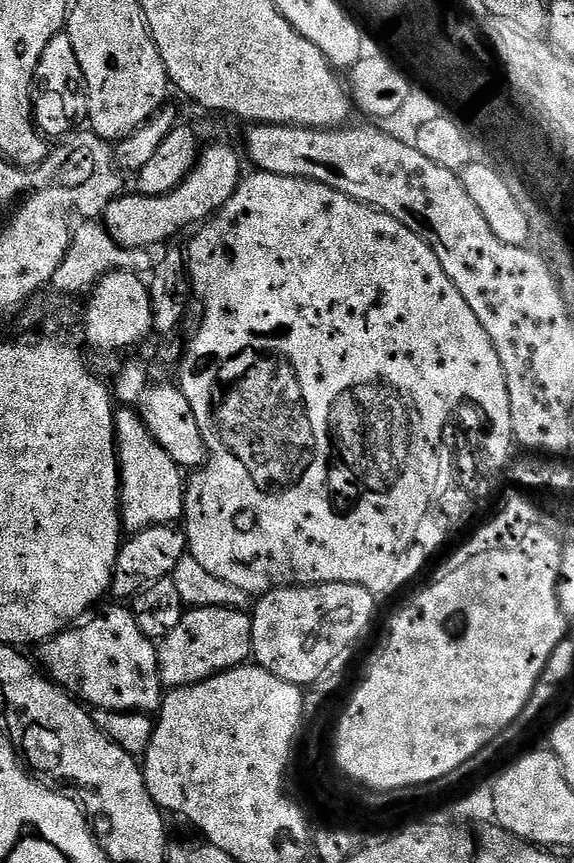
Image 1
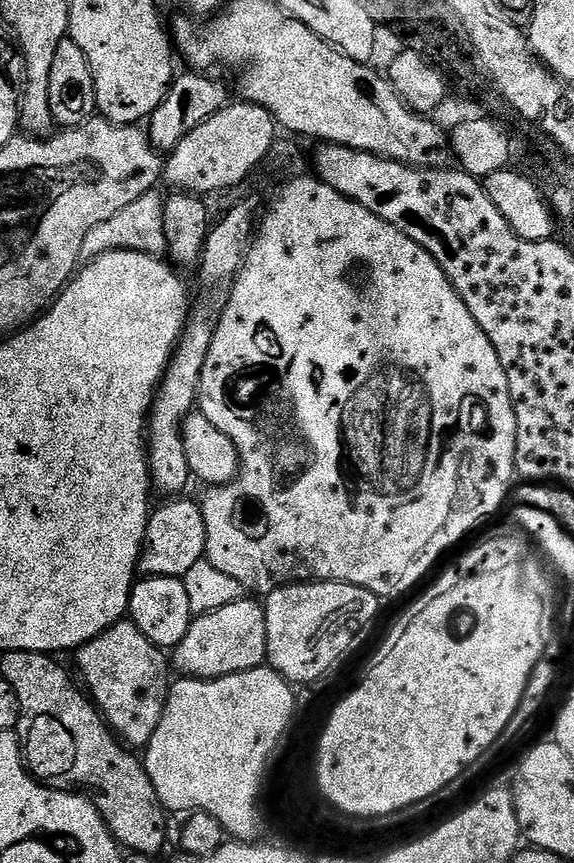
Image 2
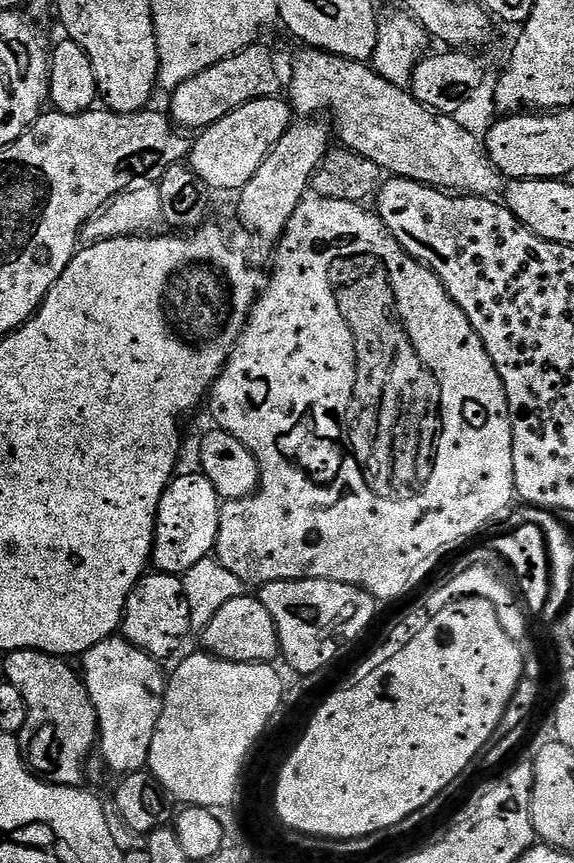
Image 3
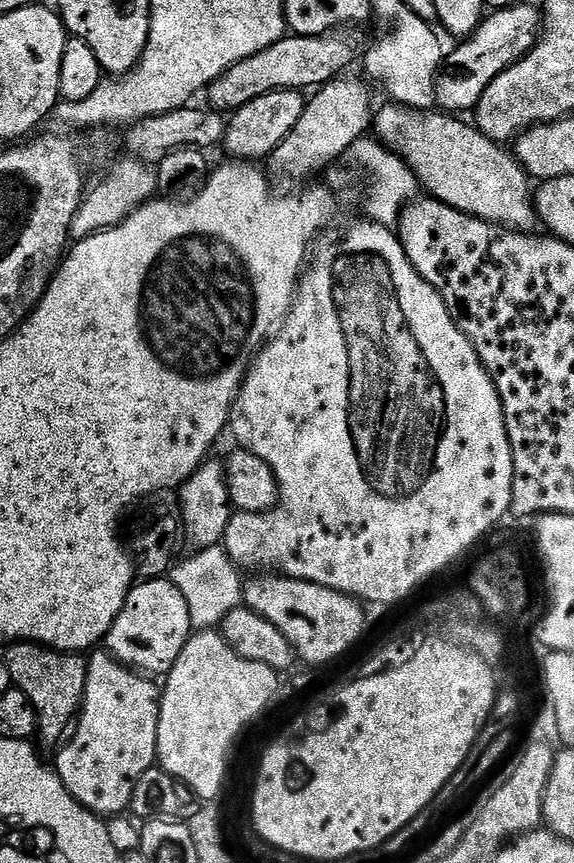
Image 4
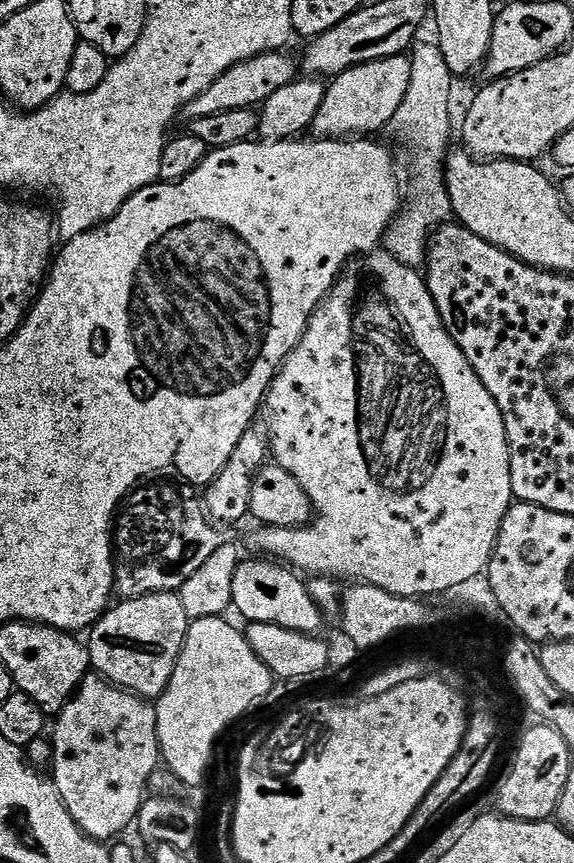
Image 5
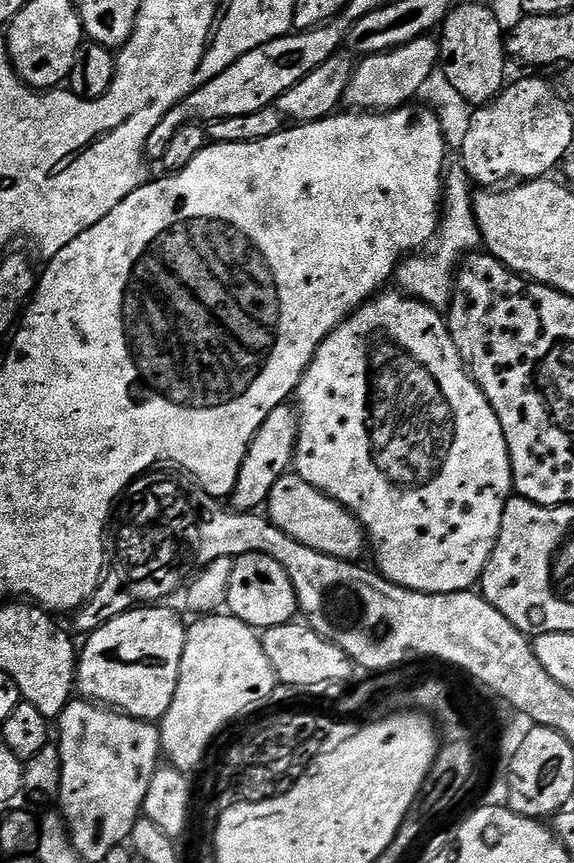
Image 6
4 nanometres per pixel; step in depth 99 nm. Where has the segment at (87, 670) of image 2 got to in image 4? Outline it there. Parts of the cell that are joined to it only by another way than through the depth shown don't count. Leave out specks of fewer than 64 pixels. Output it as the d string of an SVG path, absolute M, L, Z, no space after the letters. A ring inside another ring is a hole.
M107 650L93 651L87 661L84 699L80 705L78 719L59 749L61 752L56 756L54 771L66 786L66 790L83 808L89 808L101 818L109 818L108 816L116 816L119 812L127 813L131 809L134 786L140 781L140 776L157 763L162 688L155 679L137 672L135 668L120 664Z

